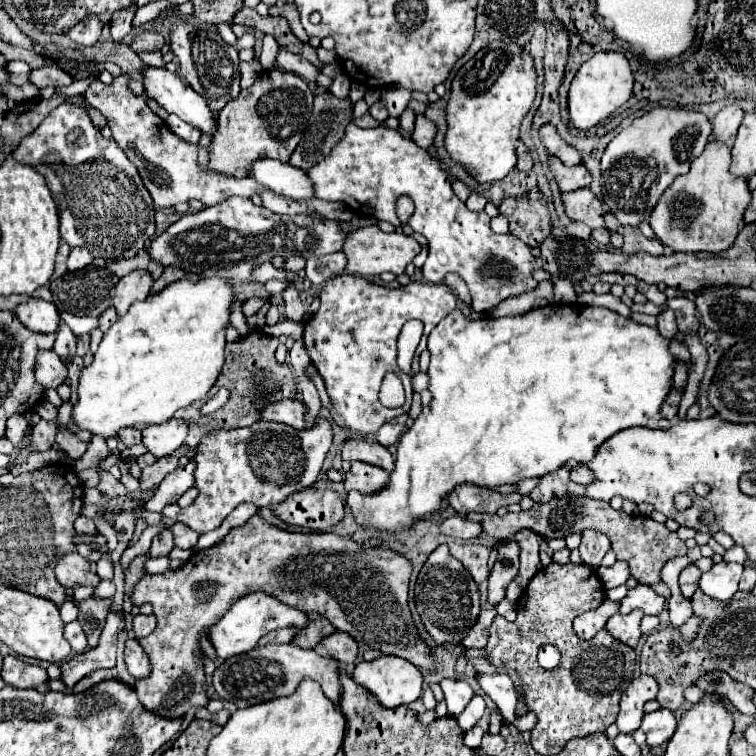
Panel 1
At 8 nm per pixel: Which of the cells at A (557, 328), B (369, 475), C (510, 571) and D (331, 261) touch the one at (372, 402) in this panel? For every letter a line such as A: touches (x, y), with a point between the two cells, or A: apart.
A: touches (436, 325)
B: apart
C: apart
D: touches (331, 278)

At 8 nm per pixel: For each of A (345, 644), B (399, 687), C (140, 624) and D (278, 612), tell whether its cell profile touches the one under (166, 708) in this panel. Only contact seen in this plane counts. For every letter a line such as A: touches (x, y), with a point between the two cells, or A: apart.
A: touches (349, 635)
B: touches (401, 657)
C: touches (153, 628)
D: touches (265, 593)

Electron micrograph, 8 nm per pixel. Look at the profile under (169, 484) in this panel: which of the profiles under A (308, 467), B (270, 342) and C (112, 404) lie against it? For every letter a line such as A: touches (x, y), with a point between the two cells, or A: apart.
A: touches (193, 472)
B: touches (166, 475)
C: apart

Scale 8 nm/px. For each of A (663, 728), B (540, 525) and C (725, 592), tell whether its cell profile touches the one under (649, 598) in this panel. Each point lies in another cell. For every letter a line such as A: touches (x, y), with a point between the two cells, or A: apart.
A: apart
B: touches (653, 590)
C: apart

